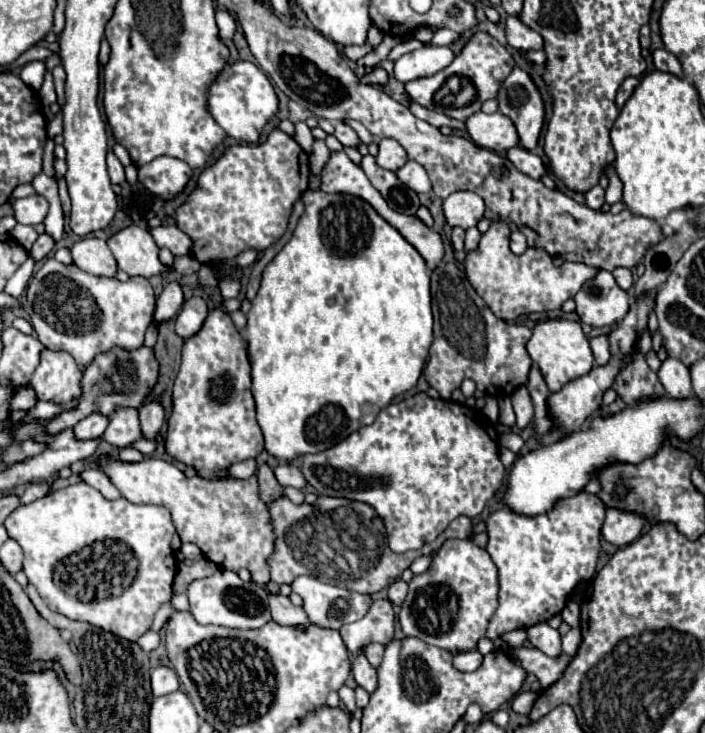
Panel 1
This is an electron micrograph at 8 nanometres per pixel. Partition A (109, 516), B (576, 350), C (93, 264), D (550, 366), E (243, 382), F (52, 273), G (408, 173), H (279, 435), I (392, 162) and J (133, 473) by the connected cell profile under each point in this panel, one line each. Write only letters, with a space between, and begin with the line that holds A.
A
B D
C
E
F
G
H
I
J

